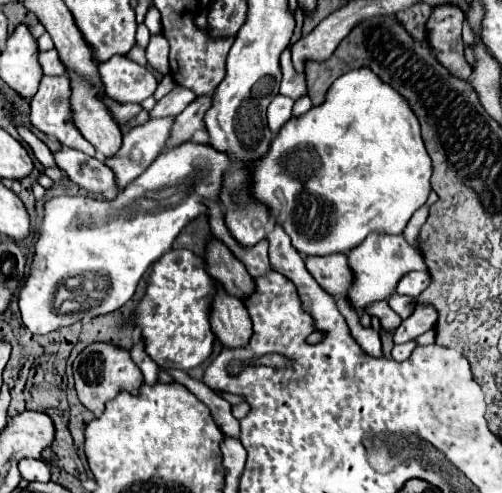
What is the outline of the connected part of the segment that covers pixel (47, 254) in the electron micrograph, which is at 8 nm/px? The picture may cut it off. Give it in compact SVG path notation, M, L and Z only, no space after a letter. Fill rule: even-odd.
M183 143L179 147L167 149L161 153L147 171L143 171L135 181L131 181L113 201L99 201L95 197L73 197L73 195L59 195L43 205L43 223L39 227L39 237L35 241L35 255L29 269L29 275L19 289L19 311L23 325L33 335L47 335L51 331L57 331L61 327L69 327L75 321L81 321L85 317L105 315L119 307L123 307L135 293L135 287L143 273L163 255L171 249L171 243L179 235L179 231L197 215L205 213L203 199L217 199L223 173L229 169L229 157L225 153L215 151L211 145L197 145L197 143ZM75 275L101 275L109 281L109 291L105 293L101 305L97 309L81 311L81 313L69 313L59 315L53 307L57 287L63 279L75 277Z

